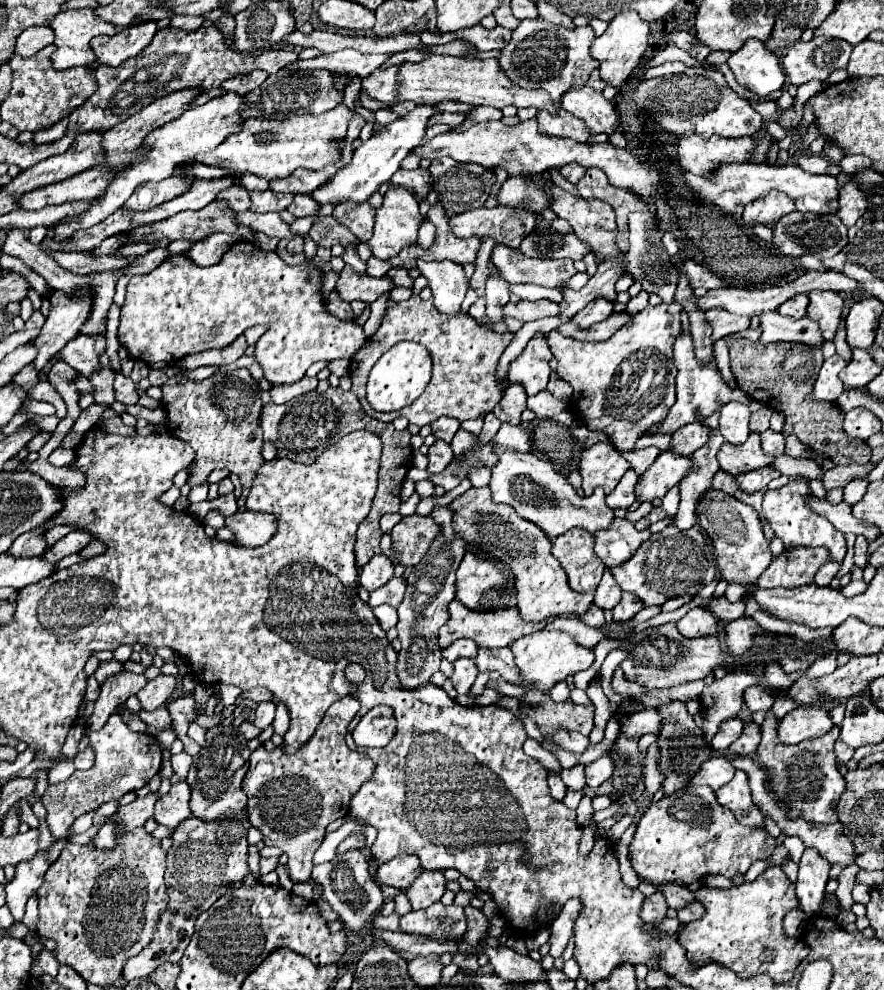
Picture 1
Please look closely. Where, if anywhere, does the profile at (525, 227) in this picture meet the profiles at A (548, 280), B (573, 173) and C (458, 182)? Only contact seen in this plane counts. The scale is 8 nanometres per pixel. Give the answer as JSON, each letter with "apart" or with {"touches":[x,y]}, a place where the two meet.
{"A":{"touches":[507,245]},"B":"apart","C":{"touches":[467,211]}}

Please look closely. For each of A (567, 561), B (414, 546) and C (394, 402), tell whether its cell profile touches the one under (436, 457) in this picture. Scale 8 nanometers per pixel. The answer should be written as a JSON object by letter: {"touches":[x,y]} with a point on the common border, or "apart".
{"A":"apart","B":"apart","C":"apart"}

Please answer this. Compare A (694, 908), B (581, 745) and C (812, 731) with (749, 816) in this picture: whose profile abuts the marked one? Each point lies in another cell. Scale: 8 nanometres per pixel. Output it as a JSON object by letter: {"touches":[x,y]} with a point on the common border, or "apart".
{"A":"apart","B":"apart","C":"apart"}

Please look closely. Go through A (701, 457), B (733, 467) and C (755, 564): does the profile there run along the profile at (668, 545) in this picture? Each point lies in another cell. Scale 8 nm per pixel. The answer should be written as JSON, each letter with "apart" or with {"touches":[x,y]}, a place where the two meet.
{"A":{"touches":[681,529]},"B":"apart","C":{"touches":[713,547]}}

